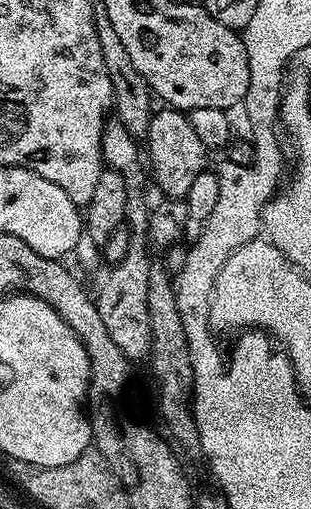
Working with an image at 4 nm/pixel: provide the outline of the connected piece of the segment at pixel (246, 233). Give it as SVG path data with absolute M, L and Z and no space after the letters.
M278 134L271 135L270 146L271 149L253 149L255 162L249 167L229 162L222 164L223 171L218 172L220 193L217 205L213 208L212 217L205 225L204 232L190 244L184 271L174 280L177 309L181 313L181 325L185 325L190 364L193 365L193 379L199 379L199 387L203 387L203 379L211 379L211 383L215 383L213 372L217 369L218 362L225 359L222 350L211 352L211 343L215 339L212 334L207 334L211 329L207 314L217 273L221 265L229 261L234 251L241 249L241 245L245 245L260 234L263 206L273 194L271 171L275 175L283 171L283 147Z

